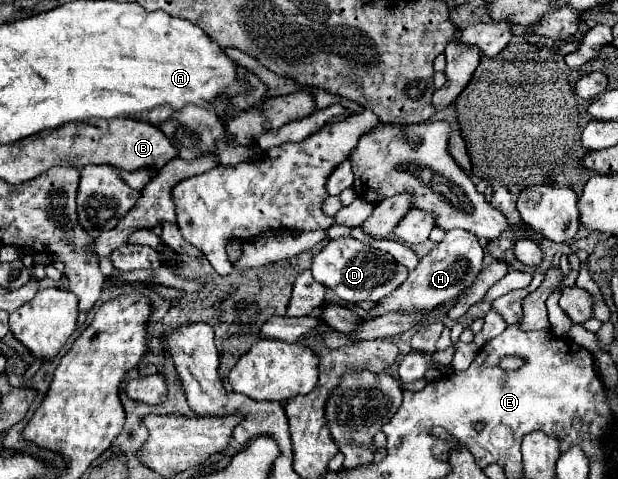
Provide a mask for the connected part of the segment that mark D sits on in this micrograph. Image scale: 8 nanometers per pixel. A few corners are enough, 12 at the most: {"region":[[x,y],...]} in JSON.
{"region":[[331,239],[311,263],[341,301],[379,301],[407,277],[389,253]]}

